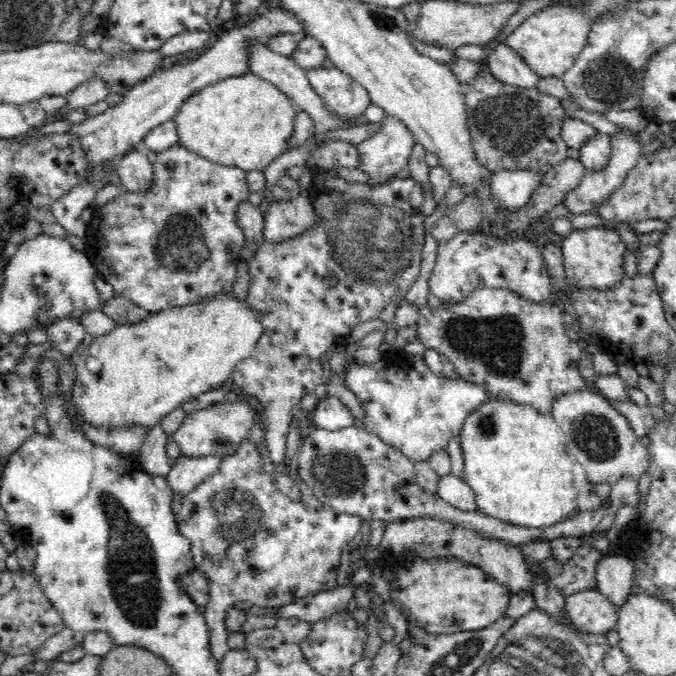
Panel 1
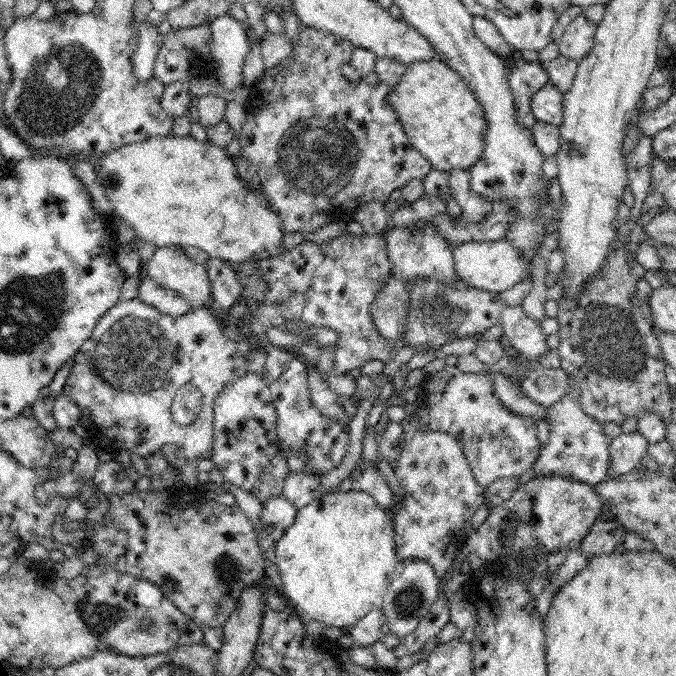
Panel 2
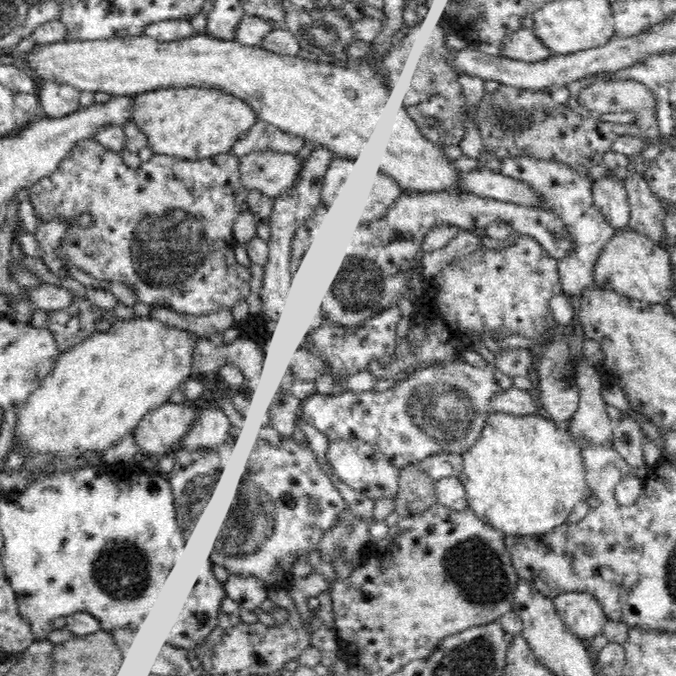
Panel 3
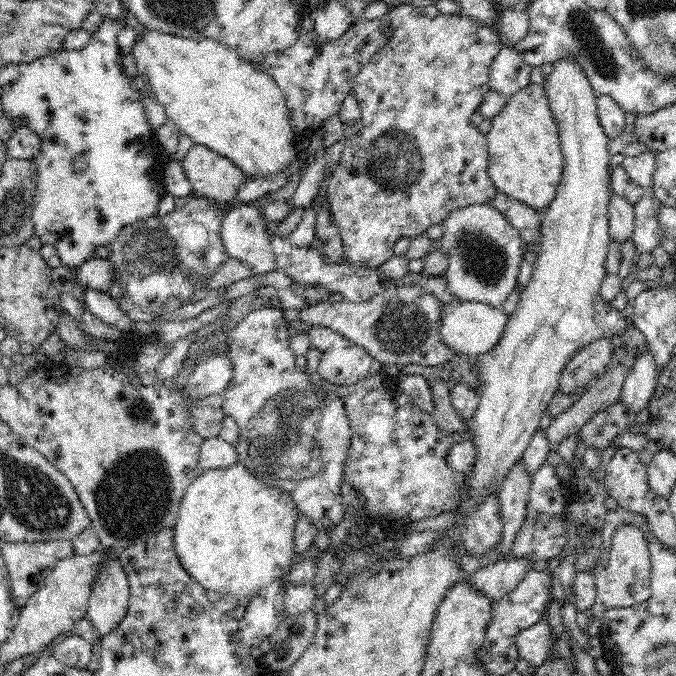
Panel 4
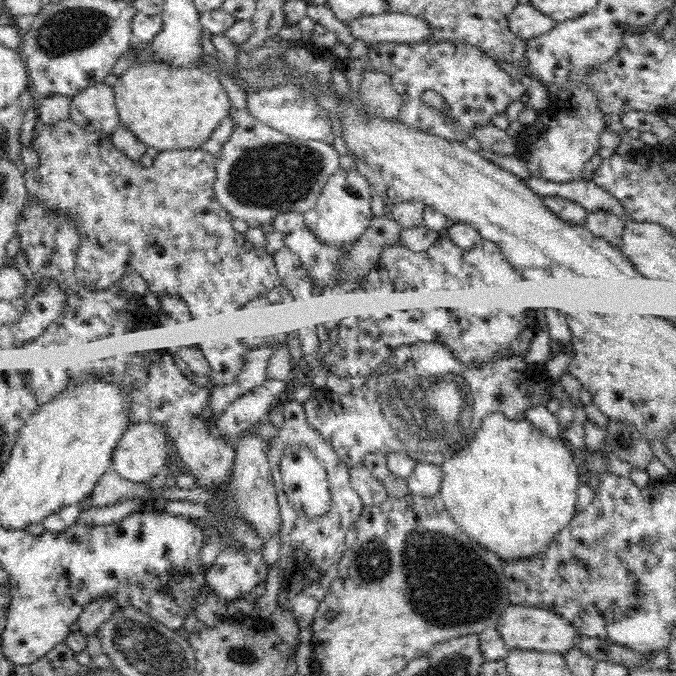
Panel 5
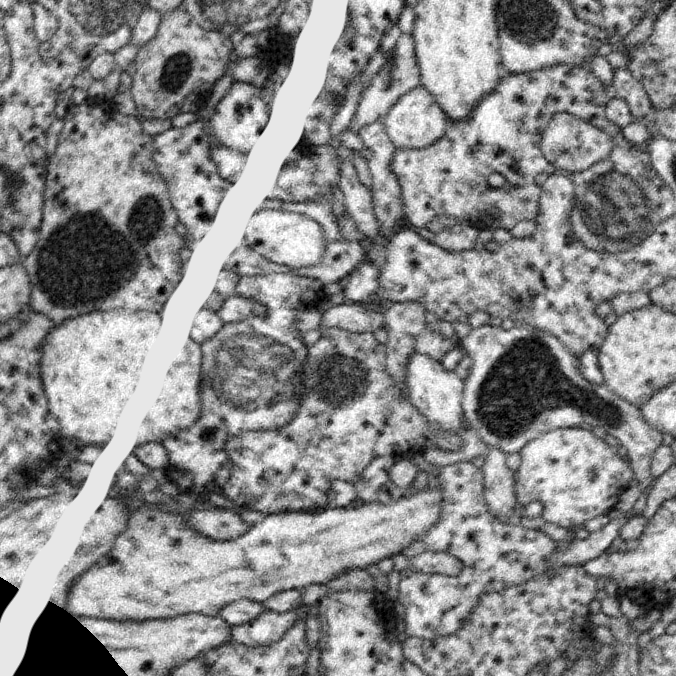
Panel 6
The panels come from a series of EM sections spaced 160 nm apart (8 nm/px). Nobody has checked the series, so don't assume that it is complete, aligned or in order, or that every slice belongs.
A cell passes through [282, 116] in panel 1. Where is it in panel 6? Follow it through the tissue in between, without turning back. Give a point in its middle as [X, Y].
[644, 350]

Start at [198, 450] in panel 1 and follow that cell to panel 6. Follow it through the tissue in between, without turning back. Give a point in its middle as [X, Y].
[417, 119]

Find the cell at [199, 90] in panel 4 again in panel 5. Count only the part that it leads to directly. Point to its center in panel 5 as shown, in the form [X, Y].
[57, 459]

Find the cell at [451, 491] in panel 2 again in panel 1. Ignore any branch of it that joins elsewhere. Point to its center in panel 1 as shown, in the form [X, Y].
[518, 350]

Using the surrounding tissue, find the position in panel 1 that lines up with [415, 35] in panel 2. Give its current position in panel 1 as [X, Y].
[138, 98]

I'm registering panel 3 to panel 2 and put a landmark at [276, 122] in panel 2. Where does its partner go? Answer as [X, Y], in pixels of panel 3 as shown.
[123, 259]

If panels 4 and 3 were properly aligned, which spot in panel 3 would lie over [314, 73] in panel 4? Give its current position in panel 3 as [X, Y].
[69, 316]

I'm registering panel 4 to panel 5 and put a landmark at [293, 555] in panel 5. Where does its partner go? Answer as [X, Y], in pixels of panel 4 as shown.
[135, 325]

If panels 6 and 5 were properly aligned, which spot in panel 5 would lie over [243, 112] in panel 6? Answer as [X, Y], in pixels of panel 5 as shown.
[224, 564]

